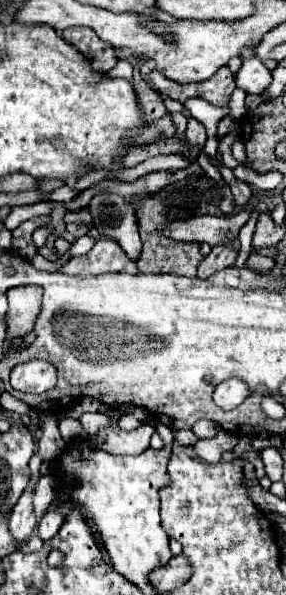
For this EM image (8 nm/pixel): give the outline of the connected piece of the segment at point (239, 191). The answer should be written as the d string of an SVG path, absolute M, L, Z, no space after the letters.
M224 165L218 166L218 170L221 173L224 181L226 181L226 183L229 185L236 205L245 207L250 198L253 196L249 185L237 179L233 174L233 171Z

